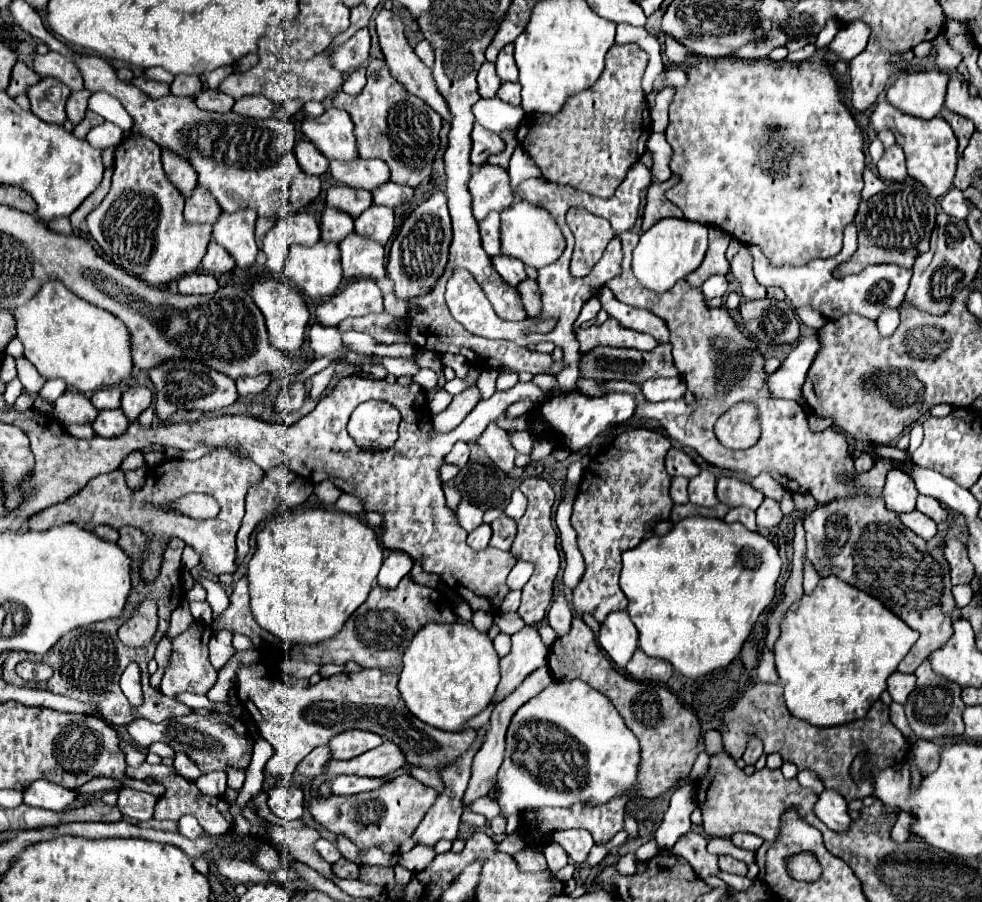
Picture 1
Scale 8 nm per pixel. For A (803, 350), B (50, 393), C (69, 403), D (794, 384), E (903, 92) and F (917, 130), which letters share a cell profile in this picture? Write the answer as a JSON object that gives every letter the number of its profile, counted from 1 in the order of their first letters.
{"A":1,"B":2,"C":3,"D":1,"E":4,"F":5}

